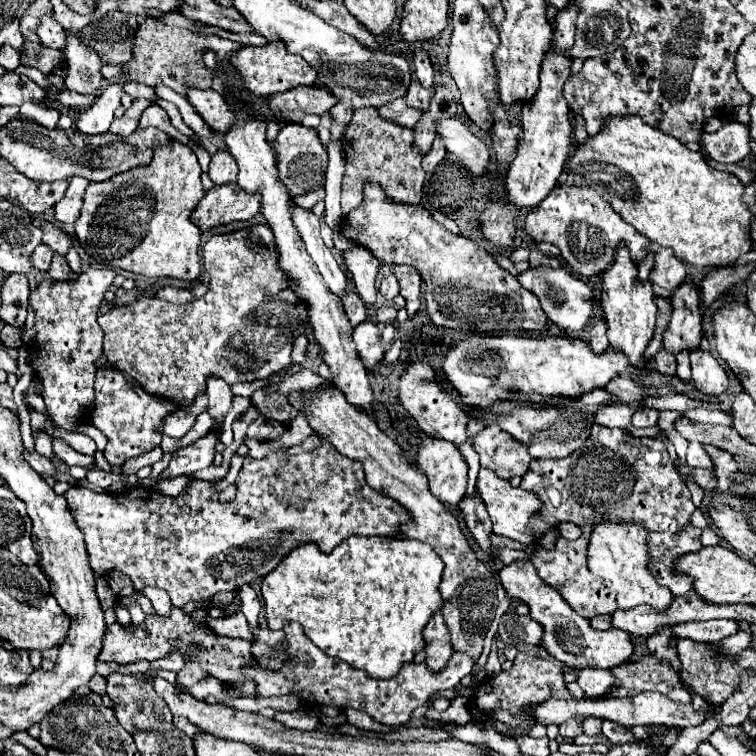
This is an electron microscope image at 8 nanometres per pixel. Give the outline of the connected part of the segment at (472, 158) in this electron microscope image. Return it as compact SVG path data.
M457 118L441 120L437 132L443 136L445 148L475 176L485 176L491 160L487 144L471 134L471 130Z

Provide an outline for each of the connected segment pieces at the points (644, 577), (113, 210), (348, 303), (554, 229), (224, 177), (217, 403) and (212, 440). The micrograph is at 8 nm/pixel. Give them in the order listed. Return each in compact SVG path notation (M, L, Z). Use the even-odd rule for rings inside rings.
M599 522L593 524L593 532L587 546L587 568L597 578L607 578L617 590L617 604L619 608L633 608L637 604L651 604L655 610L667 610L673 594L669 588L663 588L657 578L649 572L647 560L647 532L637 524L613 524L613 522Z
M177 140L159 144L147 168L133 168L111 180L87 186L81 216L75 222L77 242L95 262L113 270L195 282L201 274L201 232L189 216L205 196L199 174L201 168L191 148Z
M349 278L349 284L351 284L351 292L347 294L347 300L343 300L343 304L345 304L347 318L349 318L351 326L355 328L355 326L359 326L361 322L367 320L367 310L365 310L365 304L361 302L359 294L355 292L355 284L353 284L351 278Z
M555 186L549 196L533 208L525 218L525 230L535 242L549 242L561 250L565 264L583 278L601 276L615 260L615 250L623 242L631 250L631 258L639 264L655 246L639 234L631 224L627 224L607 200L603 200L591 188L575 186Z
M219 150L213 154L211 164L209 164L209 178L215 186L221 184L229 184L235 182L237 176L237 164L233 160L233 156L227 150Z
M209 378L207 380L207 398L209 398L207 412L215 420L215 426L211 426L211 432L219 432L223 426L223 418L231 408L231 398L233 398L231 386L219 378Z
M203 436L197 442L189 444L187 448L179 448L169 466L161 472L161 478L177 478L181 474L191 474L201 468L207 468L213 464L215 456L215 444L219 442L219 436Z

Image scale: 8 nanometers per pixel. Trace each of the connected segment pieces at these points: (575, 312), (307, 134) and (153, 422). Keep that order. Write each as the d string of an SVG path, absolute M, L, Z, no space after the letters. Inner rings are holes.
M541 266L541 268L527 270L527 272L519 274L517 280L523 284L523 288L531 290L539 298L547 318L553 324L557 324L559 328L563 328L563 330L583 330L585 324L591 320L595 296L585 282L581 282L577 276L569 274L565 268L543 268Z
M283 124L275 138L273 150L277 158L279 178L293 196L323 188L325 170L327 170L327 152L323 150L323 144L319 142L317 132L313 128L305 128L301 124Z
M107 364L99 368L97 380L95 380L95 401L90 422L95 428L99 428L109 440L103 450L105 460L111 466L121 466L127 458L141 456L157 448L161 442L159 426L163 424L163 418L171 414L175 408L177 406L165 398L147 396L143 388L139 388L137 384L131 384L127 376L123 376L121 372L111 372Z

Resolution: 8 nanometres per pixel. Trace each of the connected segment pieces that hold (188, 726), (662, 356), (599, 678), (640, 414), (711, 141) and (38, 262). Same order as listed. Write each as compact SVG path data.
M175 716L173 718L173 722L177 724L177 728L181 730L181 732L185 732L189 738L195 738L195 734L199 734L199 732L203 732L201 728L195 728L187 718L181 718L181 716Z
M659 350L653 358L653 366L657 368L657 372L661 372L663 376L675 376L677 374L677 364L675 364L675 356L667 356L667 352Z
M585 668L579 672L577 684L585 692L587 698L601 698L607 696L615 684L615 676L611 670L591 670Z
M641 408L633 414L633 426L635 428L647 428L657 424L657 410L653 408Z
M725 122L717 132L701 132L699 136L701 154L715 162L735 164L741 162L749 152L749 132L747 126L739 122Z
M39 244L39 246L33 250L33 254L31 254L33 266L35 266L37 270L41 270L41 272L47 272L47 270L49 270L51 258L53 258L53 252L51 252L51 248L47 248L45 244Z

